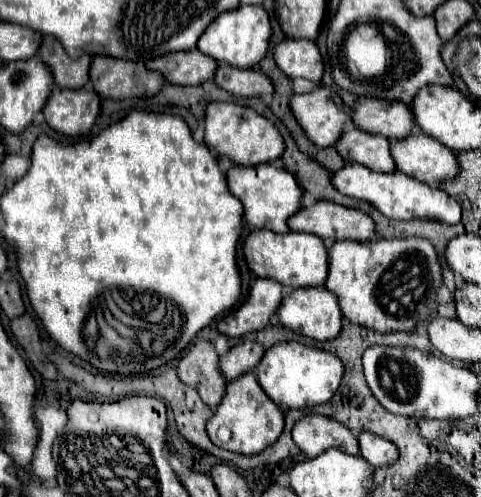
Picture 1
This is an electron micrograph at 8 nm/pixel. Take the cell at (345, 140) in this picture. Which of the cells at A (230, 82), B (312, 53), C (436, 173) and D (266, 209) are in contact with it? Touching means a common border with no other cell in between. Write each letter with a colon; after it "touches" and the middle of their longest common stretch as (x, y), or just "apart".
A: apart
B: apart
C: touches (392, 155)
D: apart

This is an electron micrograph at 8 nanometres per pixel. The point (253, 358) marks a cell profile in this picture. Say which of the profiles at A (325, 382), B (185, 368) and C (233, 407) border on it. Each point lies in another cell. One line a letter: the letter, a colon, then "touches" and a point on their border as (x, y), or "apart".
A: touches (261, 359)
B: touches (221, 371)
C: touches (241, 374)

